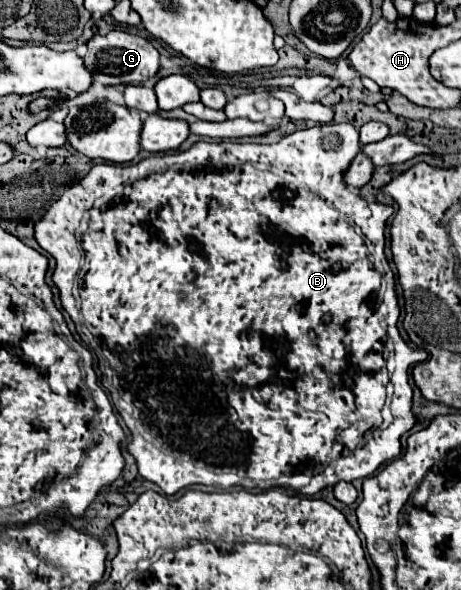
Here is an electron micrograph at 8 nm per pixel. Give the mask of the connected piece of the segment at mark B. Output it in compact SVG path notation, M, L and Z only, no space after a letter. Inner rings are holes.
M332 123L332 125L320 125L320 127L296 131L292 135L286 135L282 141L270 145L234 143L227 140L220 143L198 141L188 151L153 155L148 159L138 161L136 165L112 165L112 163L94 165L86 173L86 177L82 177L72 187L68 187L68 191L64 191L60 195L60 199L48 207L48 211L42 215L42 219L36 221L34 239L38 241L38 245L42 249L46 249L56 259L56 269L52 273L52 281L60 291L62 309L72 317L76 327L80 327L80 321L84 317L84 325L78 329L84 345L98 355L104 353L104 359L110 361L110 367L114 371L112 385L122 393L122 399L124 401L130 399L130 403L138 411L138 417L140 417L138 427L142 429L140 431L142 437L138 433L134 433L132 441L128 443L126 449L136 459L138 473L146 481L156 483L166 495L174 495L180 489L190 487L190 485L212 485L212 487L222 487L222 489L230 489L236 485L242 485L244 489L284 487L284 489L292 489L296 493L302 493L302 495L314 495L328 485L336 485L340 479L352 481L358 477L368 477L380 465L384 465L400 455L400 435L410 431L416 423L416 417L412 413L412 385L408 381L408 369L410 369L410 365L426 360L428 353L424 349L408 347L397 327L400 307L396 289L394 289L394 275L392 275L392 269L384 255L384 229L386 229L386 221L394 213L394 209L390 205L382 205L382 203L372 202L370 205L364 197L360 197L358 193L352 193L344 183L344 173L348 171L348 167L350 167L352 159L358 155L358 151L360 151L358 129L354 129L350 123L342 123L342 125ZM134 367L144 369L144 381L140 381L140 385L144 385L148 389L144 389L136 383L136 373L132 373ZM388 383L394 383L394 397L392 397L392 405L390 405L394 420L388 429L372 433L374 429L378 429L382 425L380 411L386 401L386 385ZM178 405L184 405L184 413L178 413ZM204 425L210 425L212 429L204 431ZM192 441L196 441L196 445L198 445L196 447L198 461L192 457L194 455ZM196 463L200 465L198 467L200 471L202 471L202 463L206 463L206 467L208 467L206 477L196 475L192 469L188 469L188 467L194 467ZM322 469L326 471L326 475L330 475L330 479L310 479L308 477L308 473L312 473L312 477L314 477Z

